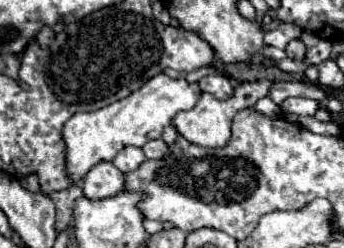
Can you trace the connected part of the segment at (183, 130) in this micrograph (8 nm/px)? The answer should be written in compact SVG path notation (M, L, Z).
M259 80L259 82L241 82L233 94L227 98L227 100L217 100L213 94L209 92L203 92L199 102L187 110L187 112L179 112L175 118L173 118L173 126L177 128L177 132L181 136L185 136L189 142L197 144L197 146L209 146L209 148L221 148L229 142L231 138L231 122L233 122L233 116L243 110L243 108L251 108L259 98L267 96L267 90L271 88L271 82L269 80Z

